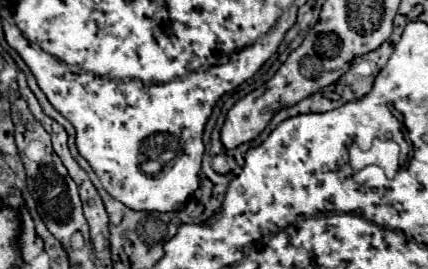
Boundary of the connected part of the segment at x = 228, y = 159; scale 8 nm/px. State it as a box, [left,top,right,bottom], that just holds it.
[213,153,237,175]

